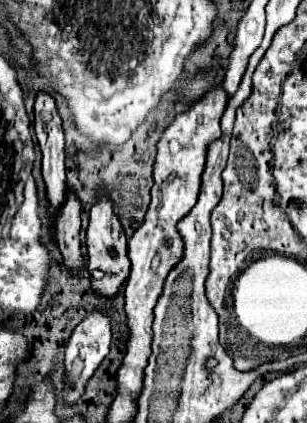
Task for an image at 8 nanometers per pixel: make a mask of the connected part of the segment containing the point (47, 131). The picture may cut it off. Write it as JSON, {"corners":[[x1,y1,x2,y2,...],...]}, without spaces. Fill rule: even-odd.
{"corners":[[37,92,35,96,35,122,33,122,39,148,43,152,43,178,47,184,47,196,53,208,59,208,65,200,65,152,63,152,63,128,55,100,49,92]]}

